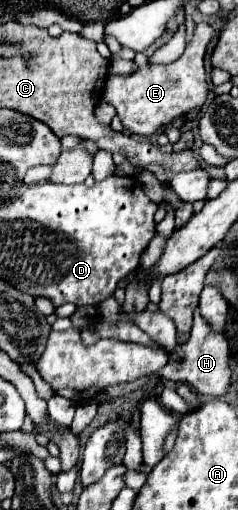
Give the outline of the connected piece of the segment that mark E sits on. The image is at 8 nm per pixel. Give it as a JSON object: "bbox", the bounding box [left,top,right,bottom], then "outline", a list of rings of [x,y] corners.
{"bbox":[107,22,215,138],"outline":[[[201,22],[195,24],[195,32],[191,42],[187,44],[185,52],[179,60],[171,64],[151,64],[137,68],[133,74],[111,74],[107,78],[107,104],[117,110],[123,126],[135,134],[149,138],[157,134],[161,128],[173,124],[177,118],[201,108],[207,100],[207,76],[203,68],[207,44],[215,36],[215,30]]]}

